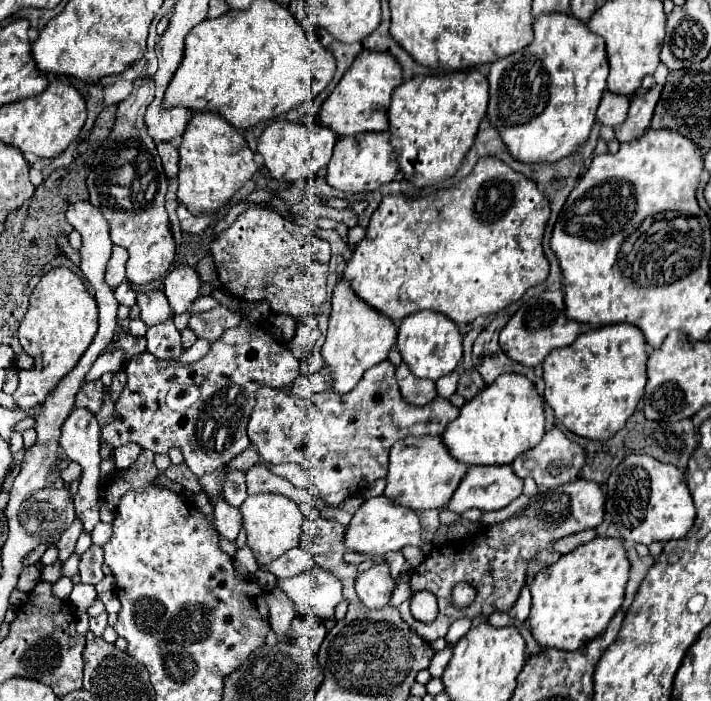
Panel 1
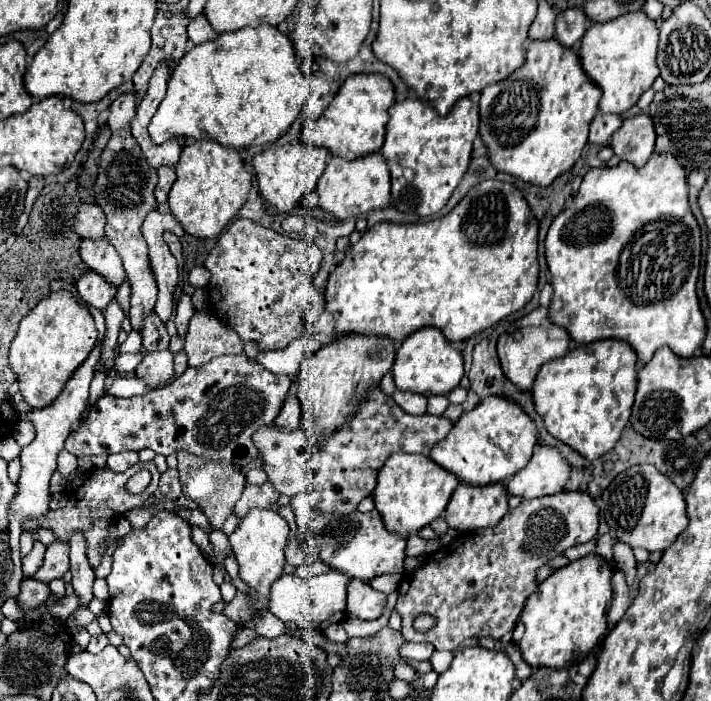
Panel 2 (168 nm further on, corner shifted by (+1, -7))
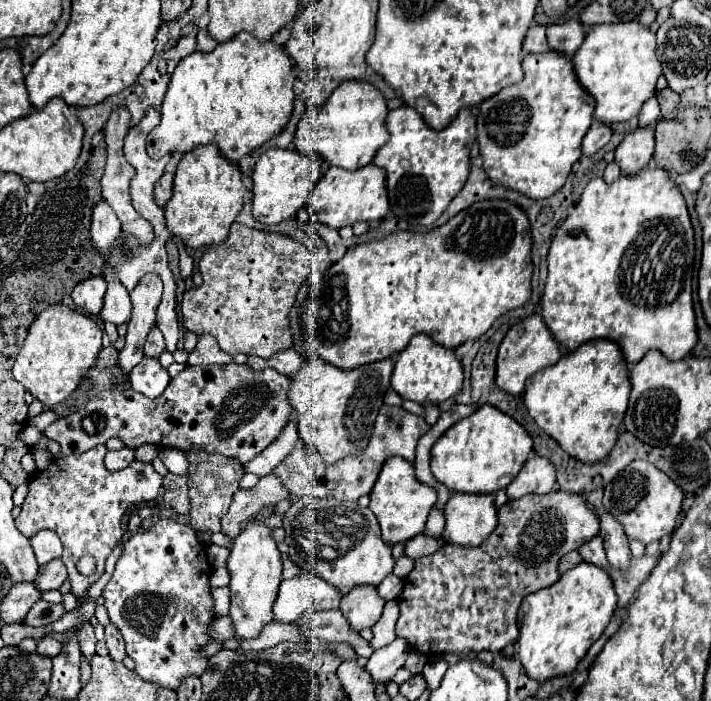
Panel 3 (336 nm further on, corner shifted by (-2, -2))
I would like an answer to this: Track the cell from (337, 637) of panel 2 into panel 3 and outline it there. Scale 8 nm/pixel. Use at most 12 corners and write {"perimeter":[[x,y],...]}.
{"perimeter":[[309,609],[295,621],[305,641],[349,643],[361,657],[371,645],[349,631],[339,609]]}

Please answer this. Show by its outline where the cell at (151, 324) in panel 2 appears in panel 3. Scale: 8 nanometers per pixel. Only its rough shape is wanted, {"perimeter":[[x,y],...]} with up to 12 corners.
{"perimeter":[[151,329],[143,353],[159,359],[165,351],[161,331]]}

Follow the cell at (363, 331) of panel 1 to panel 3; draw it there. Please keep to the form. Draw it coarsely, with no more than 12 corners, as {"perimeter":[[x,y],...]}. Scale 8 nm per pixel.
{"perimeter":[[391,359],[301,367],[287,397],[307,451],[361,455]]}

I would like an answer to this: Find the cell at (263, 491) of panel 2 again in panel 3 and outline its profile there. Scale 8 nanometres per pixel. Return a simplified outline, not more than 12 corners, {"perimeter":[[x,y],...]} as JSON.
{"perimeter":[[275,475],[233,495],[221,531],[235,539],[263,507],[293,499]]}

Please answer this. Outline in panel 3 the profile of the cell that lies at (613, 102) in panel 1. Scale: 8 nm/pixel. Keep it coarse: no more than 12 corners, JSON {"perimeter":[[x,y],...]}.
{"perimeter":[[597,121],[589,127],[583,143],[585,157],[595,155],[609,143],[611,127]]}

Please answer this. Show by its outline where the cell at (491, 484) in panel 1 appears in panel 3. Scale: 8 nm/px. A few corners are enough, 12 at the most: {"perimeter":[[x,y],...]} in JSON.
{"perimeter":[[451,495],[441,539],[479,547],[497,527],[493,495]]}

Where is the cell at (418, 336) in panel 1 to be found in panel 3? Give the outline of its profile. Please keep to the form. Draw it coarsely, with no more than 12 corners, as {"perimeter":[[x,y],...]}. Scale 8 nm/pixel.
{"perimeter":[[415,335],[399,353],[391,389],[441,403],[463,385],[453,349]]}

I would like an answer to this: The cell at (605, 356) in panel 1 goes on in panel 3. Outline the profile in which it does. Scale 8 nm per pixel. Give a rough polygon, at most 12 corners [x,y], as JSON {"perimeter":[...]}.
{"perimeter":[[597,339],[531,375],[523,403],[561,449],[617,441],[629,371]]}

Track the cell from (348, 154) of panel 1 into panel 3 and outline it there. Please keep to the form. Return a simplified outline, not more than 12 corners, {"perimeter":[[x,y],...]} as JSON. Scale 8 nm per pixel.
{"perimeter":[[329,171],[313,187],[315,221],[381,221],[385,171]]}

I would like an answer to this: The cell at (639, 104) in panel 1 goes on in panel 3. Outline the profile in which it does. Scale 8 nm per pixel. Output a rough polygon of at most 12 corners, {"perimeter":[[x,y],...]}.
{"perimeter":[[653,127],[629,133],[615,151],[623,175],[637,175],[653,157]]}

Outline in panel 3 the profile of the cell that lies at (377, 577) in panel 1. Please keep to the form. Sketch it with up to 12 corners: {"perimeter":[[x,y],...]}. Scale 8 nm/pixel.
{"perimeter":[[357,587],[339,609],[359,633],[379,621],[385,601],[373,587]]}

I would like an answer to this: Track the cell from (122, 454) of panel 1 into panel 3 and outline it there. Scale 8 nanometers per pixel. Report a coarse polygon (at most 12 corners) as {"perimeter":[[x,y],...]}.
{"perimeter":[[133,449],[109,451],[105,467],[109,471],[125,469],[135,461]]}

